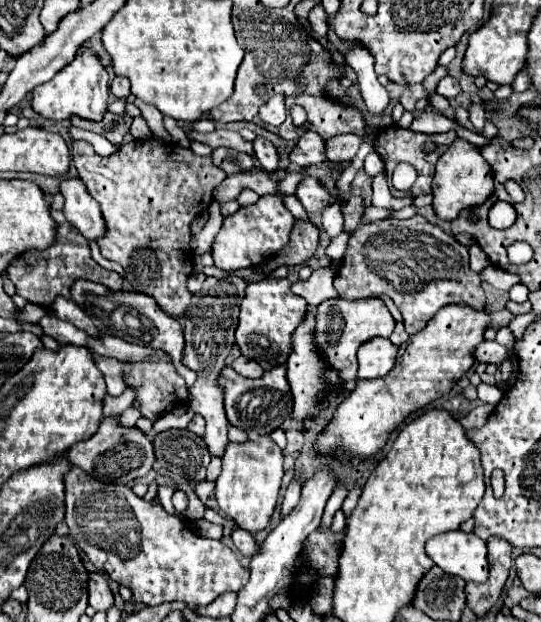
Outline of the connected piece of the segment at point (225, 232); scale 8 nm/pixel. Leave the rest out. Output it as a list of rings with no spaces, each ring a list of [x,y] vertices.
[[[287,175],[285,179],[277,181],[277,195],[263,195],[257,203],[239,207],[233,215],[223,219],[223,225],[213,241],[213,259],[219,269],[235,271],[241,267],[255,267],[261,265],[265,259],[273,257],[279,249],[289,243],[291,229],[295,225],[295,217],[287,211],[281,193],[293,193],[299,179],[307,175]]]

